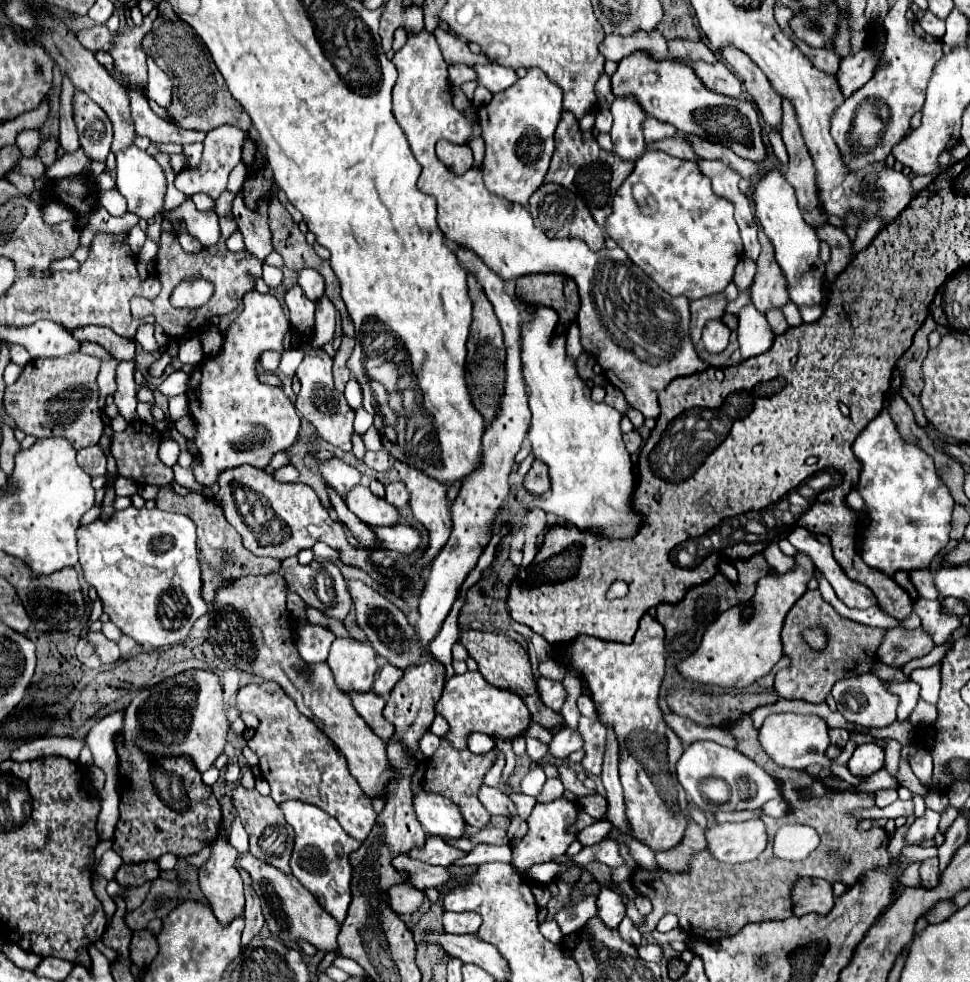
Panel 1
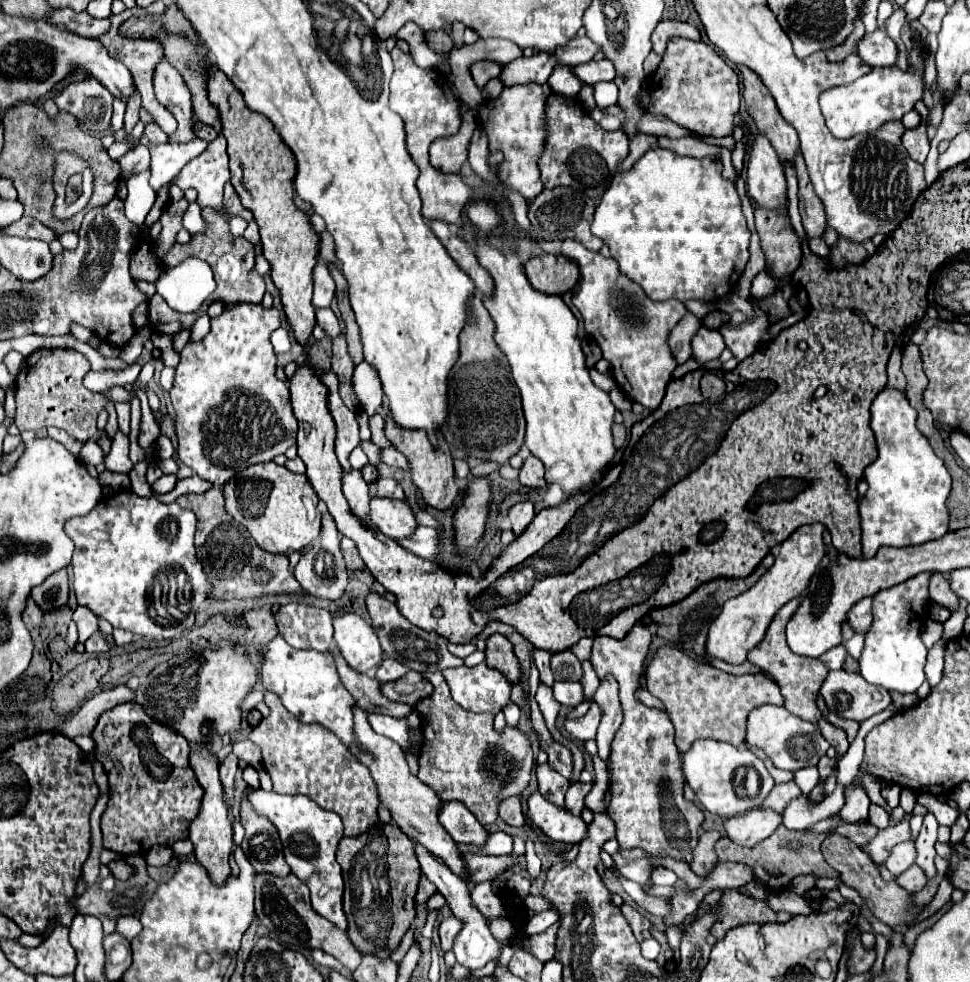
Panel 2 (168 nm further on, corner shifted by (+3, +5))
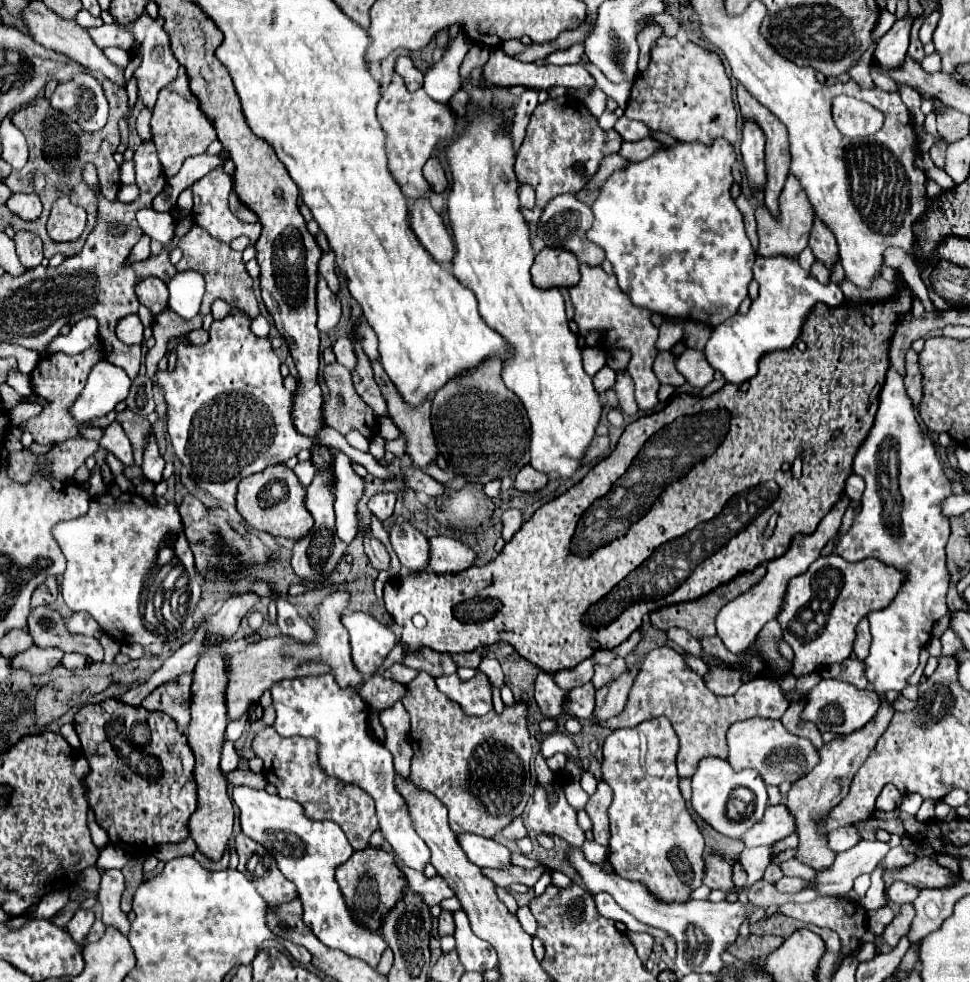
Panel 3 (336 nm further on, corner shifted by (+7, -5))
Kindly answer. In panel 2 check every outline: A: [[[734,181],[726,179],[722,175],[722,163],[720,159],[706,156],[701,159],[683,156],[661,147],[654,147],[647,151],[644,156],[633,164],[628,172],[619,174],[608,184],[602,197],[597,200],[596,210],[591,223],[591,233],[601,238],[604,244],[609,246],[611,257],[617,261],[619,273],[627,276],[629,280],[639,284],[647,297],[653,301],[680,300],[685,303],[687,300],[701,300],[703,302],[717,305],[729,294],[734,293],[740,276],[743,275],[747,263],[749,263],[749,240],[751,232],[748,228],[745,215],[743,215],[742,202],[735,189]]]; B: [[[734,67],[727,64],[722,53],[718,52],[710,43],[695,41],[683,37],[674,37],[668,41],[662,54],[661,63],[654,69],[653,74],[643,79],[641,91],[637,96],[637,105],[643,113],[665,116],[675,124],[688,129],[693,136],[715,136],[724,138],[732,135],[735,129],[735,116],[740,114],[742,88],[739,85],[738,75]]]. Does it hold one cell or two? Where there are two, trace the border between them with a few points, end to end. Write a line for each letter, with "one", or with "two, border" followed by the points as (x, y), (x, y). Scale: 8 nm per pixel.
A: one
B: one

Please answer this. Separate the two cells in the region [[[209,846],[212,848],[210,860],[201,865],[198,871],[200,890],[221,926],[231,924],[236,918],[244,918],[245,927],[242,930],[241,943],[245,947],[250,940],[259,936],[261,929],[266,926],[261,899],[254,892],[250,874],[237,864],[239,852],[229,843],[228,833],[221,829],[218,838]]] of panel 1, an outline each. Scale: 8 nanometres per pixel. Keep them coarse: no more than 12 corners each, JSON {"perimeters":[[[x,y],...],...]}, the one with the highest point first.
{"perimeters":[[[221,829],[199,867],[199,887],[216,920],[243,918],[239,852]],[[239,864],[245,889],[245,927],[241,943],[259,936],[266,924],[261,899],[254,892],[250,874]]]}

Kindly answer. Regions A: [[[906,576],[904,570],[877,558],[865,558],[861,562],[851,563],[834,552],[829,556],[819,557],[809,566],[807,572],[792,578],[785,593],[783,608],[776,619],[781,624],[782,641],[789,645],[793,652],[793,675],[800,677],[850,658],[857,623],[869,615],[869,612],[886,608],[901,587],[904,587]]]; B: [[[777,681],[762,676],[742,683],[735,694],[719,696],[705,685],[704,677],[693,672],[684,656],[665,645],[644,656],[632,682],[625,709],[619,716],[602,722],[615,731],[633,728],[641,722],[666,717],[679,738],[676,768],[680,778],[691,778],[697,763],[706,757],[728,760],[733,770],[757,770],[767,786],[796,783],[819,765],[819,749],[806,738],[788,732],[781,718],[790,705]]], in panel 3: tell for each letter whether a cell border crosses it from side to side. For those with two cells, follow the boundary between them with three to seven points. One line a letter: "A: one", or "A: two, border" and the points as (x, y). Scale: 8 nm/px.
A: one
B: two, border (780, 719), (754, 715), (736, 721), (728, 729), (725, 736), (727, 744), (726, 759)

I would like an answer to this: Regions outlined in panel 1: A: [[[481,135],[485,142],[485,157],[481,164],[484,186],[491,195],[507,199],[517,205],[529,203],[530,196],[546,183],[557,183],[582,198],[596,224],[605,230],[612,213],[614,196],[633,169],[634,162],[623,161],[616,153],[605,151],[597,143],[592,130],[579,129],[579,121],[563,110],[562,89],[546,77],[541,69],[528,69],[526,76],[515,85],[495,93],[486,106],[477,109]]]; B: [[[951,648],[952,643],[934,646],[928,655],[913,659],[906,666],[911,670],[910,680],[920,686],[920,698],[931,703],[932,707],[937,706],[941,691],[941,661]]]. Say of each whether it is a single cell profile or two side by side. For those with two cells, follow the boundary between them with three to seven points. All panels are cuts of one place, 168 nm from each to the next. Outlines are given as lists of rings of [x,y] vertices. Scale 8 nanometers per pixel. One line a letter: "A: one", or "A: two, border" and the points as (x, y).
A: two, border (563, 110), (554, 131), (554, 148), (544, 178), (545, 181)
B: two, border (940, 664), (937, 663), (927, 667), (918, 666), (911, 670)

